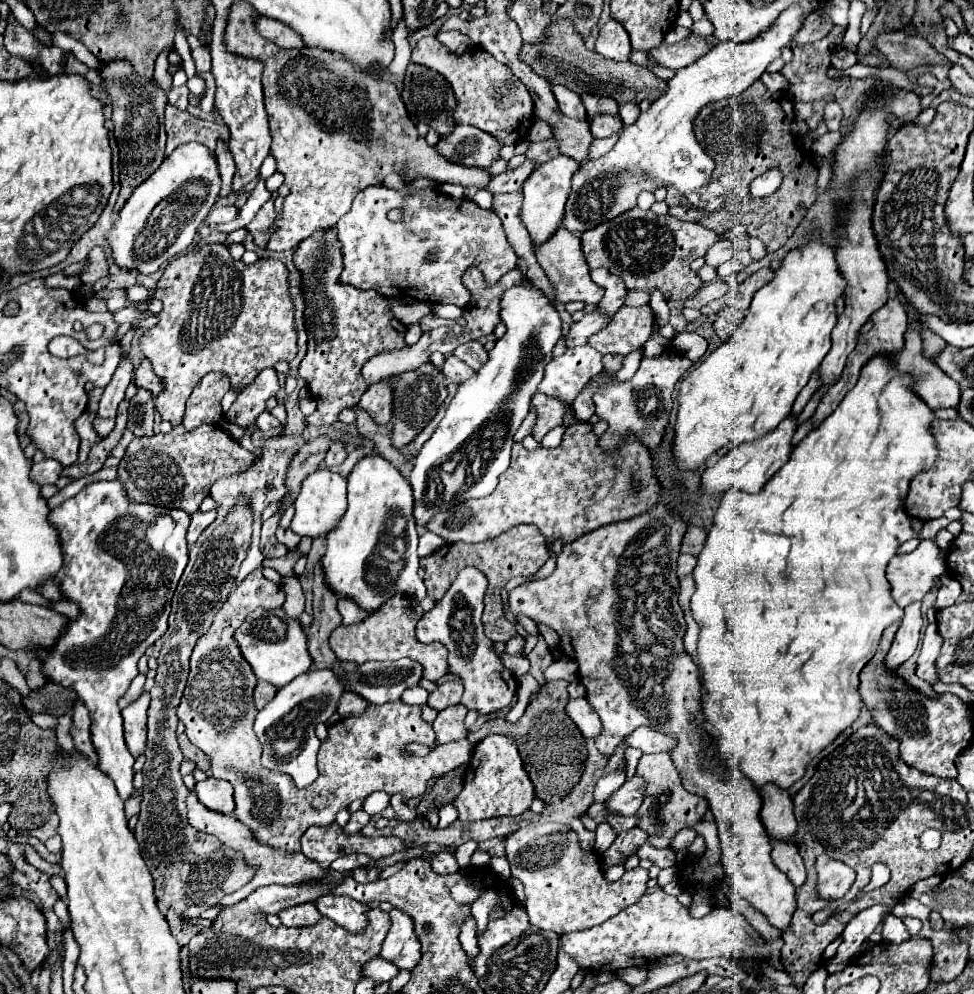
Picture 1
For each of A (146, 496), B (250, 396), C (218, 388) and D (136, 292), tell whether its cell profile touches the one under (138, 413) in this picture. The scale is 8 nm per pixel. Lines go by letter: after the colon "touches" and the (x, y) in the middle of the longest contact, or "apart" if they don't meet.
A: touches (143, 435)
B: apart
C: apart
D: apart

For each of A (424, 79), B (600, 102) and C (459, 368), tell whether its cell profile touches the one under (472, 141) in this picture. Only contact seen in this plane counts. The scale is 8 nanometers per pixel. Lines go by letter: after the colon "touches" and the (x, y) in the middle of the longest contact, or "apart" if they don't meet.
A: touches (451, 132)
B: apart
C: apart

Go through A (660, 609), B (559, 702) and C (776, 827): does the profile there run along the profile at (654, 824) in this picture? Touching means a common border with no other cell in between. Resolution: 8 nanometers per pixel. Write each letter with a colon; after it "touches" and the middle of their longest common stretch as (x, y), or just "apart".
A: touches (682, 782)
B: apart
C: apart

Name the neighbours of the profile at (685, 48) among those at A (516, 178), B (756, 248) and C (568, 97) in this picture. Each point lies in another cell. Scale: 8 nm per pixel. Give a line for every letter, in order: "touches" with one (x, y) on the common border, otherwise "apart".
A: apart
B: apart
C: apart

